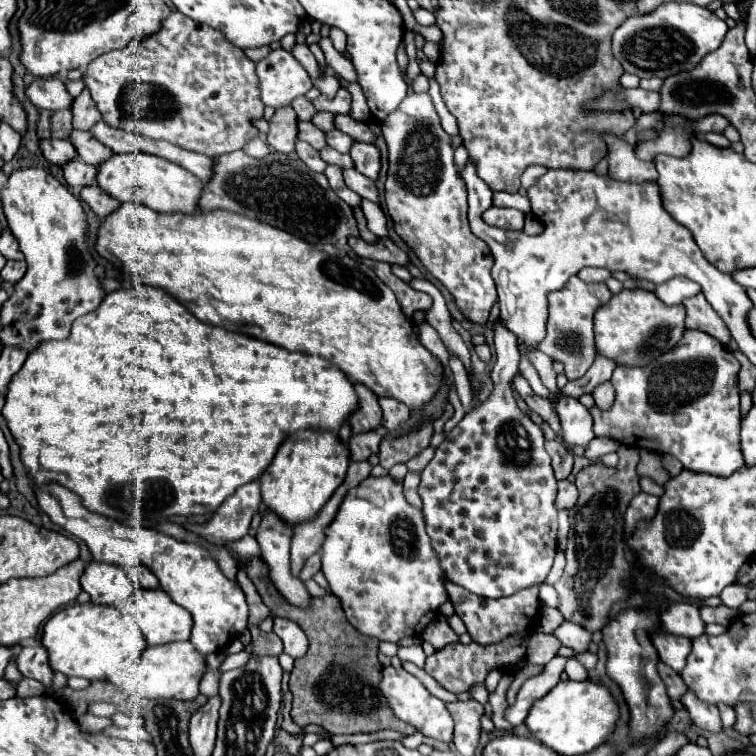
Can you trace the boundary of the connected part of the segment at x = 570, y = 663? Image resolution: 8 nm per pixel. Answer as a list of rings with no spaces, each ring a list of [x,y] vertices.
[[[569,658],[565,665],[565,672],[570,680],[583,681],[587,679],[588,672],[575,658]]]

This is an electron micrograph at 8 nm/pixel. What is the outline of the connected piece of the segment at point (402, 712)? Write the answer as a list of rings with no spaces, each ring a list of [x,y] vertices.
[[[386,666],[382,668],[382,680],[380,680],[380,692],[382,696],[388,700],[388,706],[392,708],[394,716],[416,726],[424,736],[432,736],[432,738],[438,738],[438,740],[444,740],[444,742],[450,742],[452,740],[452,728],[454,728],[454,720],[450,716],[450,712],[446,710],[444,702],[438,700],[436,696],[432,696],[424,686],[422,682],[408,674],[406,670],[396,670],[392,666]]]

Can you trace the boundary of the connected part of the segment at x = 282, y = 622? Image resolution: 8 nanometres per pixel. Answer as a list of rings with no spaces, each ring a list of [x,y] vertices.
[[[274,618],[274,632],[284,642],[286,654],[290,654],[292,658],[300,658],[300,656],[306,654],[308,638],[296,622],[292,622],[288,618]]]

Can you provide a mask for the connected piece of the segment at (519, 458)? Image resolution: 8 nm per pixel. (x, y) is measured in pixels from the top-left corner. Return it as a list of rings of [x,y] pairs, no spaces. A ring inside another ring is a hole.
[[[500,322],[494,330],[494,346],[494,392],[486,402],[468,412],[450,434],[446,434],[446,440],[436,448],[434,458],[422,470],[420,484],[426,532],[432,538],[432,548],[436,548],[448,580],[484,598],[512,596],[518,590],[544,584],[556,556],[558,530],[556,478],[550,466],[550,456],[544,450],[544,434],[514,400],[512,380],[518,374],[520,354],[516,352],[512,332],[504,332]]]

